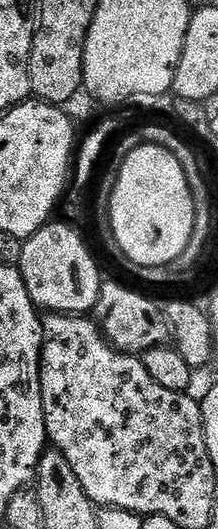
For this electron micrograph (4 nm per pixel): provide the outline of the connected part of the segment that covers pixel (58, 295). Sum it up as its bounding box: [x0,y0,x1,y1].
[19,223,103,314]

